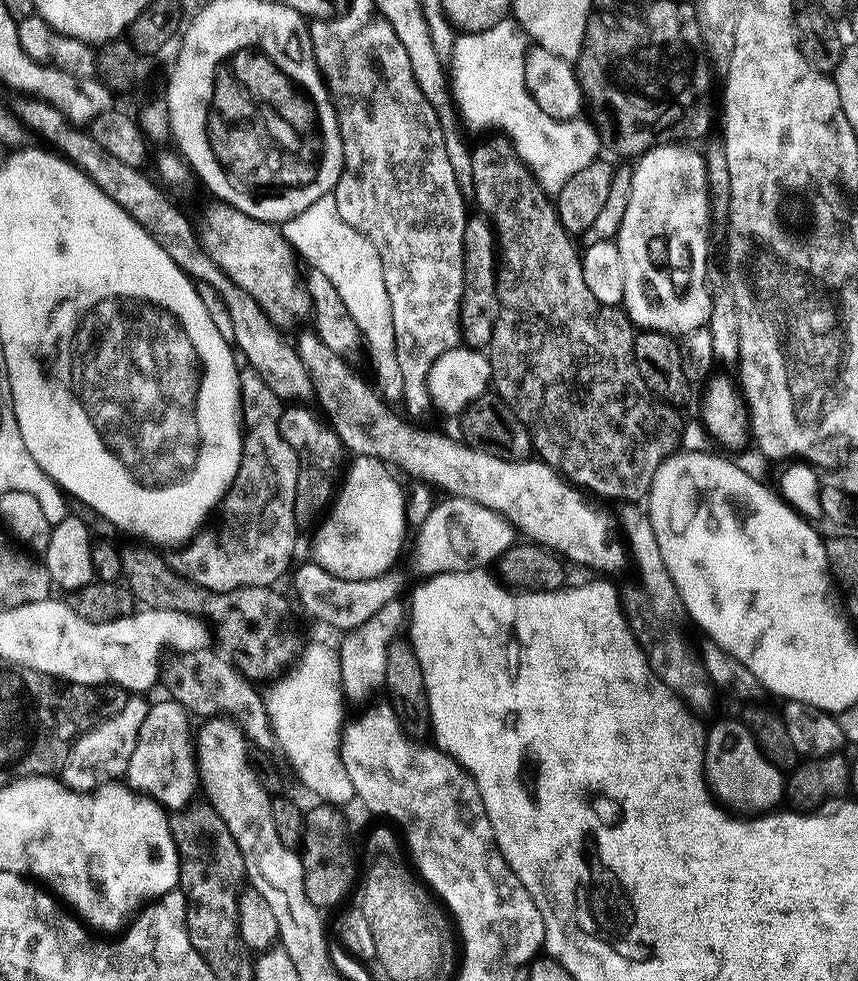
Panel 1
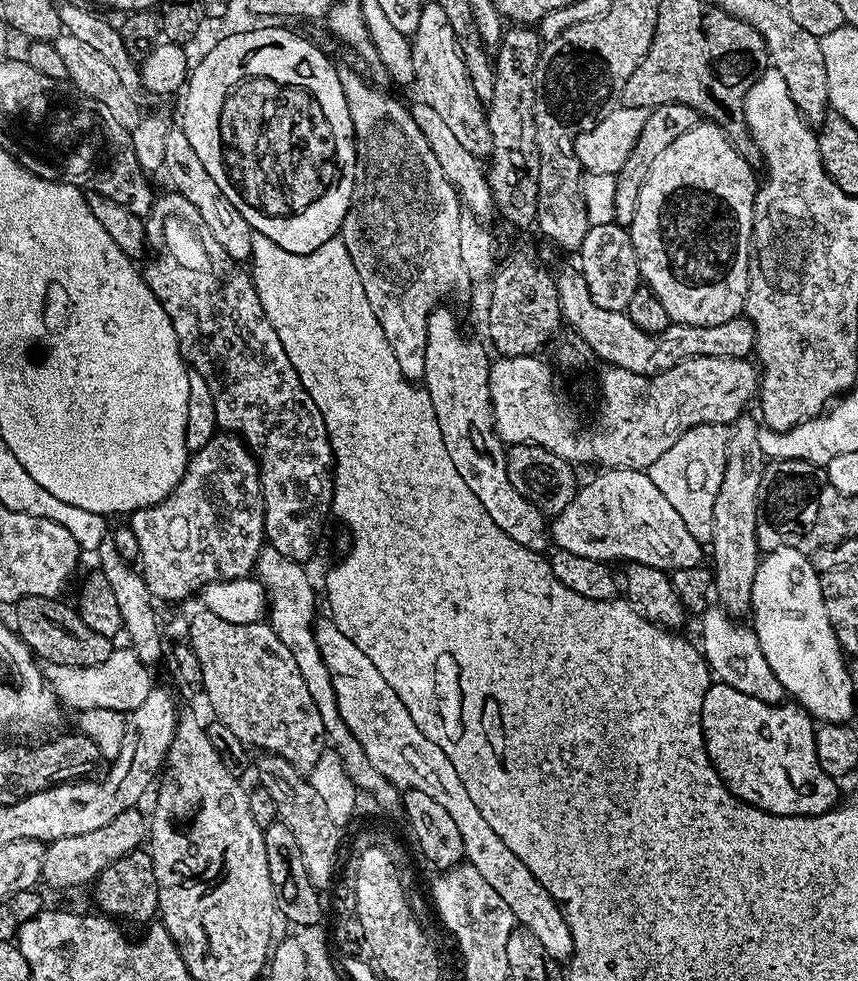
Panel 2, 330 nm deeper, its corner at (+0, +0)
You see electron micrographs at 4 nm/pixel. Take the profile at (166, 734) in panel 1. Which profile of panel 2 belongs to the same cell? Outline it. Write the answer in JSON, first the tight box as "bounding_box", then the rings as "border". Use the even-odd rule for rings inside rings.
{"bounding_box":[40,810,146,888],"border":[[[133,810],[118,814],[112,822],[106,822],[106,826],[98,826],[98,830],[90,830],[88,834],[81,836],[59,836],[58,839],[51,841],[44,850],[44,865],[40,870],[43,883],[48,883],[52,888],[76,888],[79,884],[91,885],[106,866],[110,866],[118,858],[125,856],[127,852],[135,852],[141,847],[142,841],[146,836],[145,817],[139,816],[139,811]]]}

